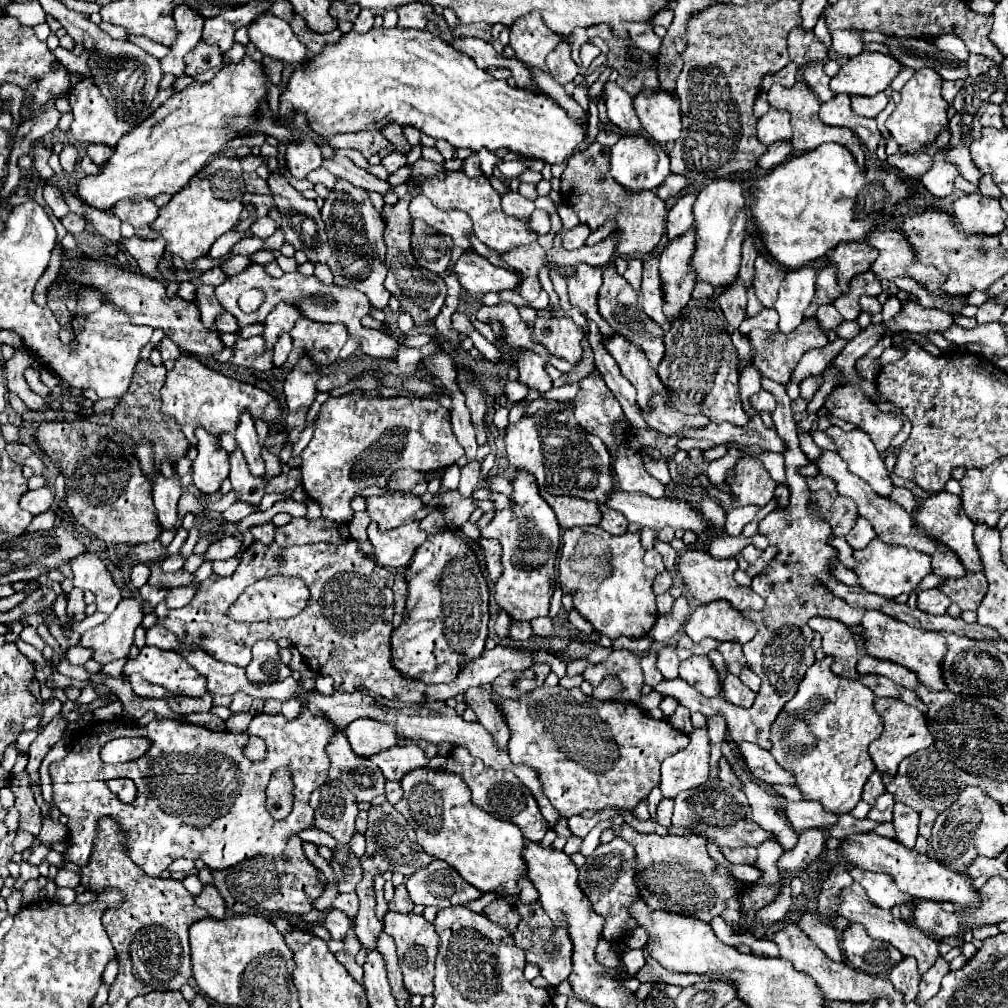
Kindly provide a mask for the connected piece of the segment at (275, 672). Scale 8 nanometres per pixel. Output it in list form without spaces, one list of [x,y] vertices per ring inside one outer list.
[[[259,640],[253,646],[253,660],[245,668],[247,678],[253,682],[283,680],[291,670],[279,658],[279,646],[273,640]]]

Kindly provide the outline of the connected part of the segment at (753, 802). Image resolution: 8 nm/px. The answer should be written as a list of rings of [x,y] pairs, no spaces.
[[[723,742],[723,756],[733,764],[733,770],[737,772],[737,776],[743,782],[743,792],[749,798],[749,806],[753,810],[753,820],[757,824],[761,824],[761,828],[765,828],[767,832],[775,834],[777,842],[785,850],[791,850],[793,844],[797,844],[797,832],[787,824],[785,816],[781,814],[781,796],[771,792],[767,786],[759,784],[757,780],[753,780],[751,774],[745,772],[745,768],[741,768],[739,758],[735,754],[737,754],[735,744]]]

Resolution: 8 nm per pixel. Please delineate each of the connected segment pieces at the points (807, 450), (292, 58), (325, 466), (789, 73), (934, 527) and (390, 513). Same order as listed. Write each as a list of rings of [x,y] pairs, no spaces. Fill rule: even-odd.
[[[800,432],[798,434],[798,438],[800,441],[800,447],[807,456],[807,458],[810,460],[810,462],[813,462],[813,460],[816,460],[821,456],[822,449],[815,444],[809,432],[808,433]]]
[[[261,14],[251,24],[249,38],[265,56],[273,60],[281,60],[283,64],[291,64],[283,70],[281,86],[287,86],[291,72],[299,66],[295,62],[303,60],[309,54],[309,50],[293,34],[291,26],[285,20],[271,14]]]
[[[353,390],[341,398],[329,398],[317,416],[313,440],[301,452],[303,464],[303,488],[309,498],[321,504],[321,512],[325,520],[333,520],[337,524],[349,524],[353,510],[351,500],[369,486],[387,486],[389,478],[403,468],[403,462],[409,462],[411,470],[417,472],[435,472],[449,468],[459,462],[463,456],[463,448],[455,440],[451,432],[451,418],[449,410],[445,410],[439,400],[431,398],[409,398],[409,396],[395,396],[395,398],[381,398],[377,390]]]
[[[787,64],[785,68],[781,68],[781,70],[773,76],[773,82],[781,84],[781,86],[793,86],[793,84],[795,84],[795,72],[797,72],[797,66]]]
[[[949,492],[931,494],[923,504],[919,504],[913,510],[913,518],[915,518],[915,524],[919,528],[923,528],[927,534],[939,538],[945,546],[949,546],[959,556],[961,564],[969,572],[983,572],[983,568],[981,568],[981,554],[977,552],[977,546],[975,546],[975,540],[973,540],[973,522],[965,516],[959,496],[949,494]]]
[[[393,494],[393,496],[369,496],[367,514],[379,526],[381,532],[393,530],[401,524],[423,520],[429,510],[413,494]]]

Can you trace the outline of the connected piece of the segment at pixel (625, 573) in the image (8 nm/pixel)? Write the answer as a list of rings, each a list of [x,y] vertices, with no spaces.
[[[577,526],[565,530],[561,536],[559,586],[563,592],[575,592],[575,610],[585,616],[599,634],[611,640],[619,636],[643,638],[657,620],[653,594],[657,572],[643,564],[643,554],[639,534],[631,532],[613,536],[599,526]]]

